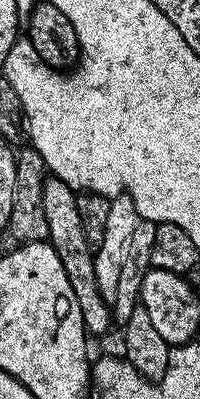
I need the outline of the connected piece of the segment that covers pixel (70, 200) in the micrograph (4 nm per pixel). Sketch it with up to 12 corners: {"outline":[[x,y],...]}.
{"outline":[[50,175],[43,186],[48,244],[59,254],[90,337],[114,327],[95,282],[94,245],[78,193]]}

